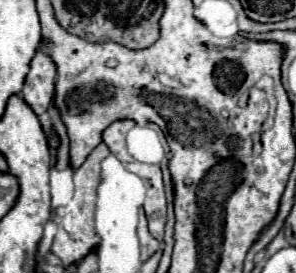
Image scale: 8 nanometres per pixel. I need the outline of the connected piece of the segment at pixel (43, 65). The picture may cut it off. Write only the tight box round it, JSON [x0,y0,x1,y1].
[23,43,55,115]

